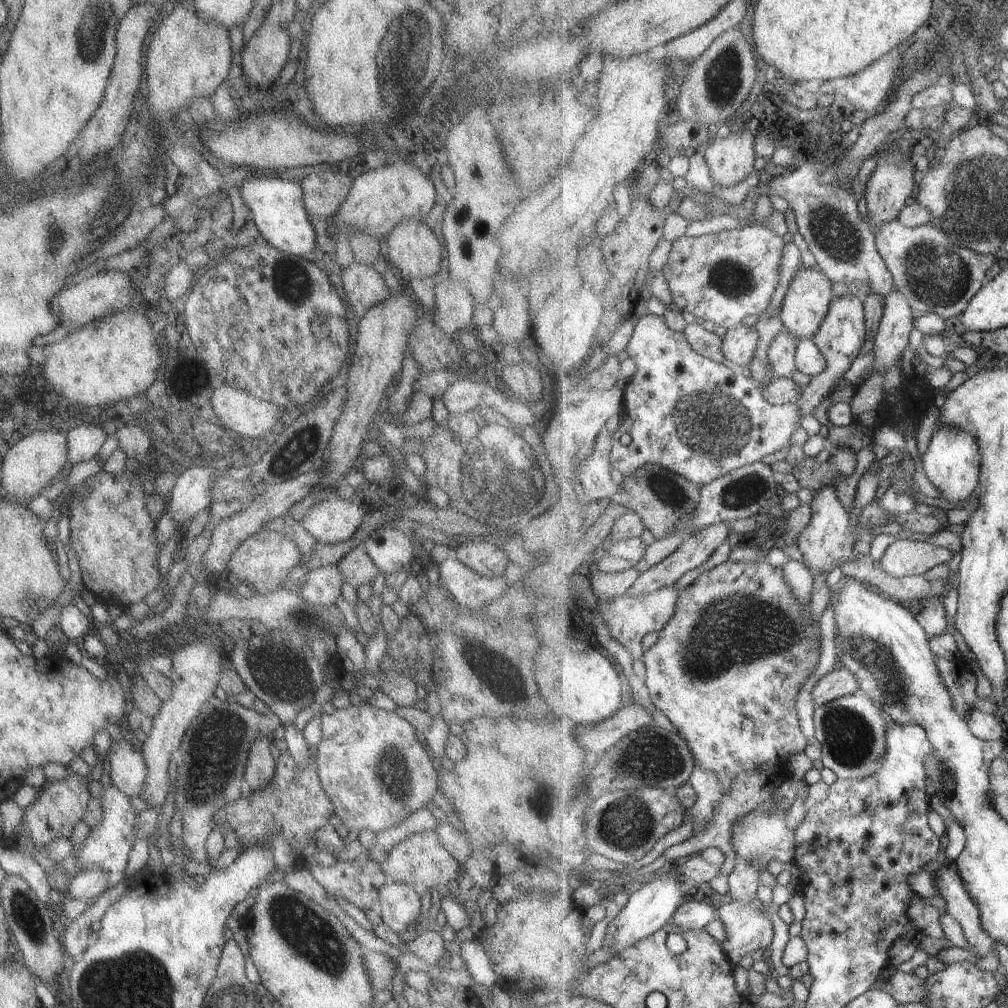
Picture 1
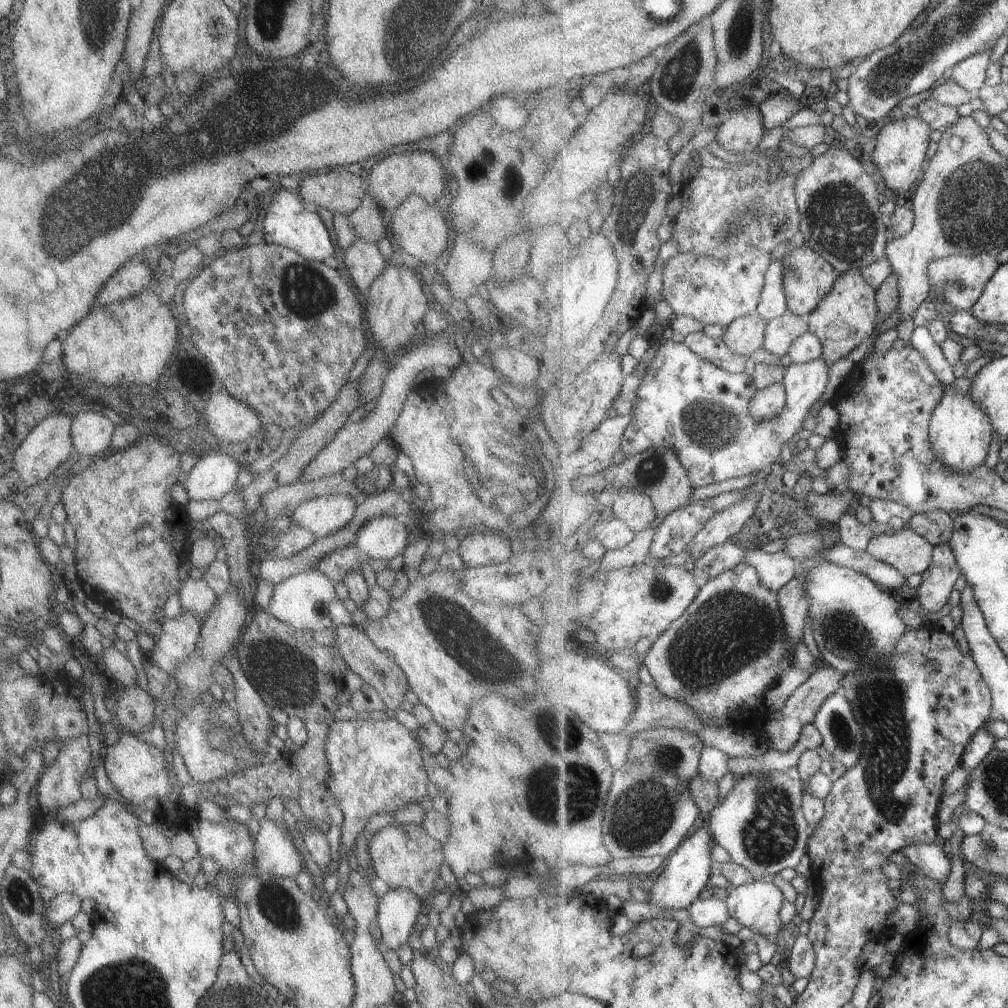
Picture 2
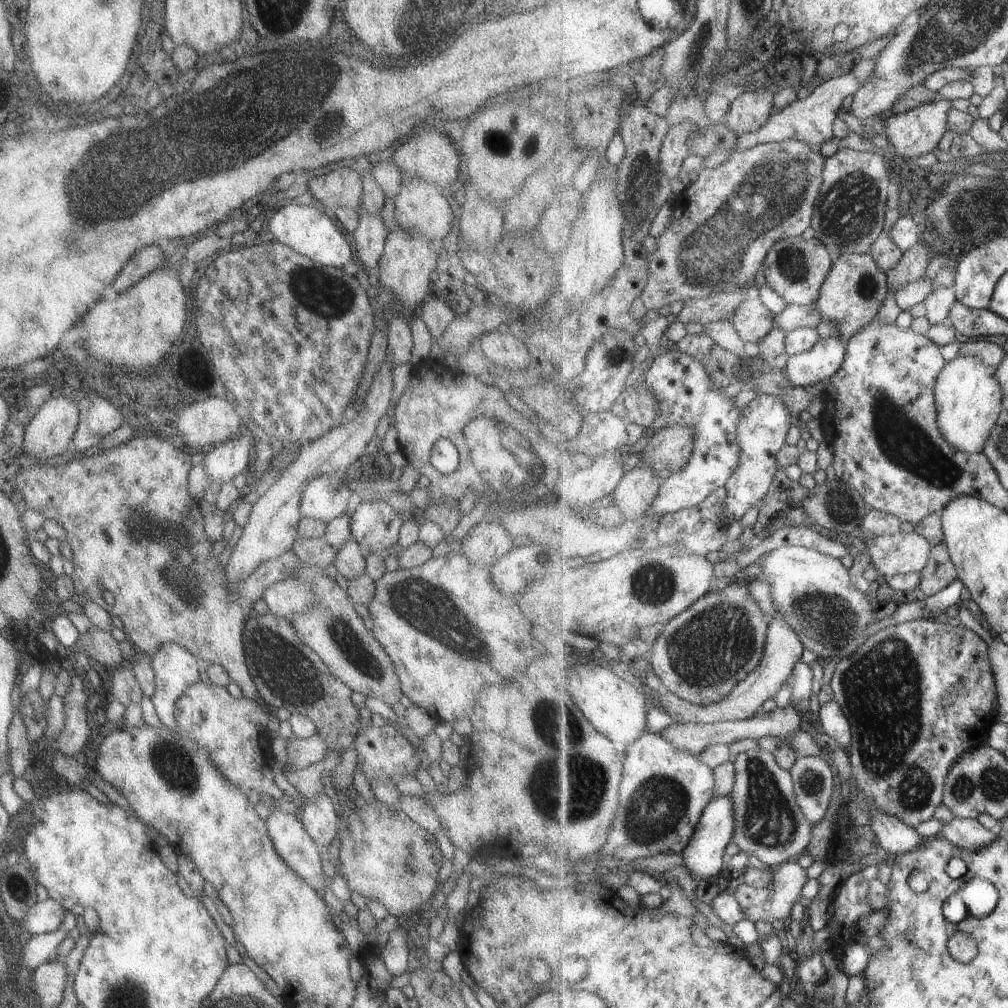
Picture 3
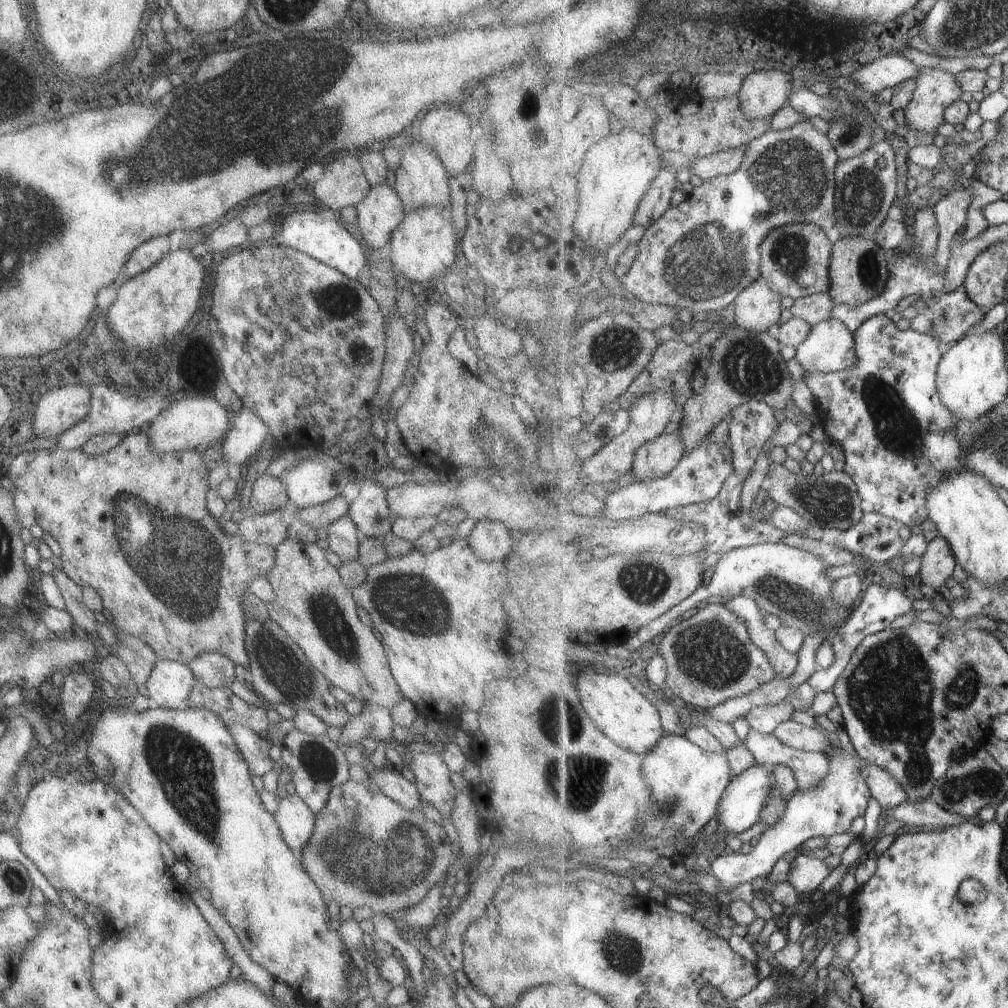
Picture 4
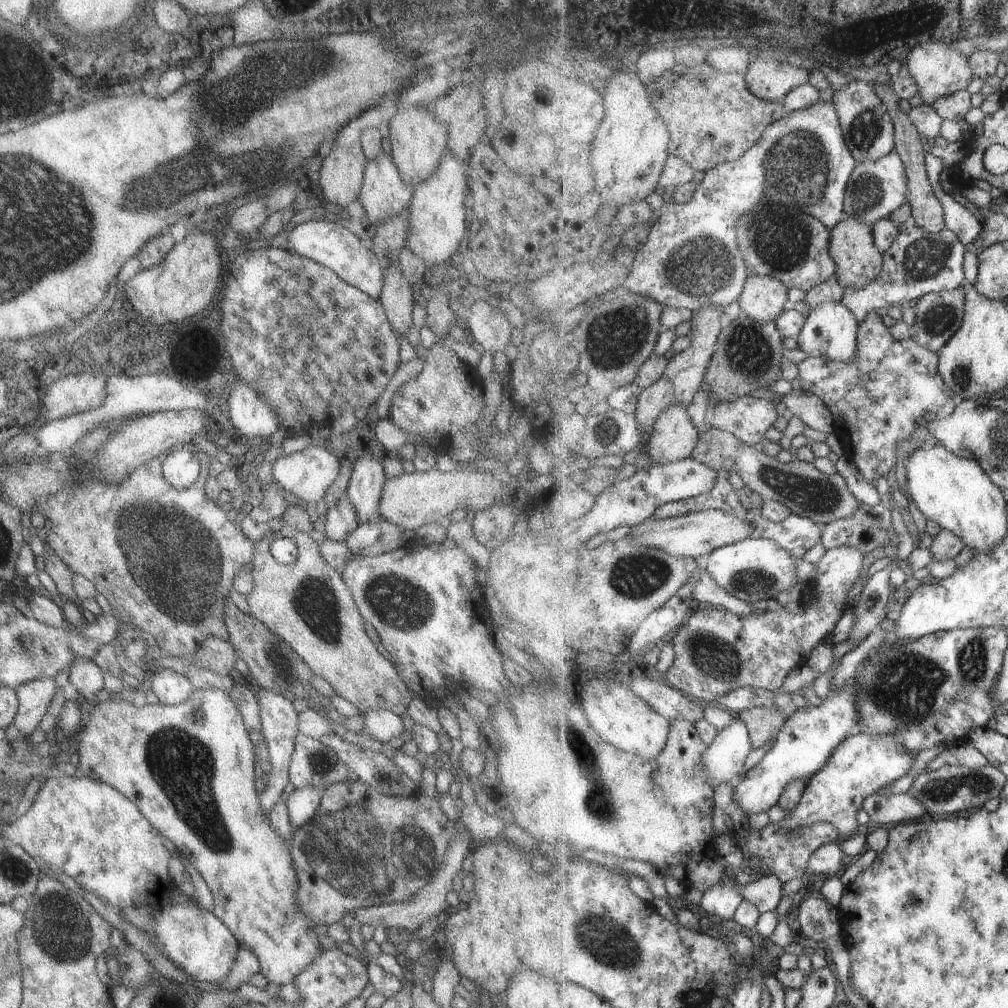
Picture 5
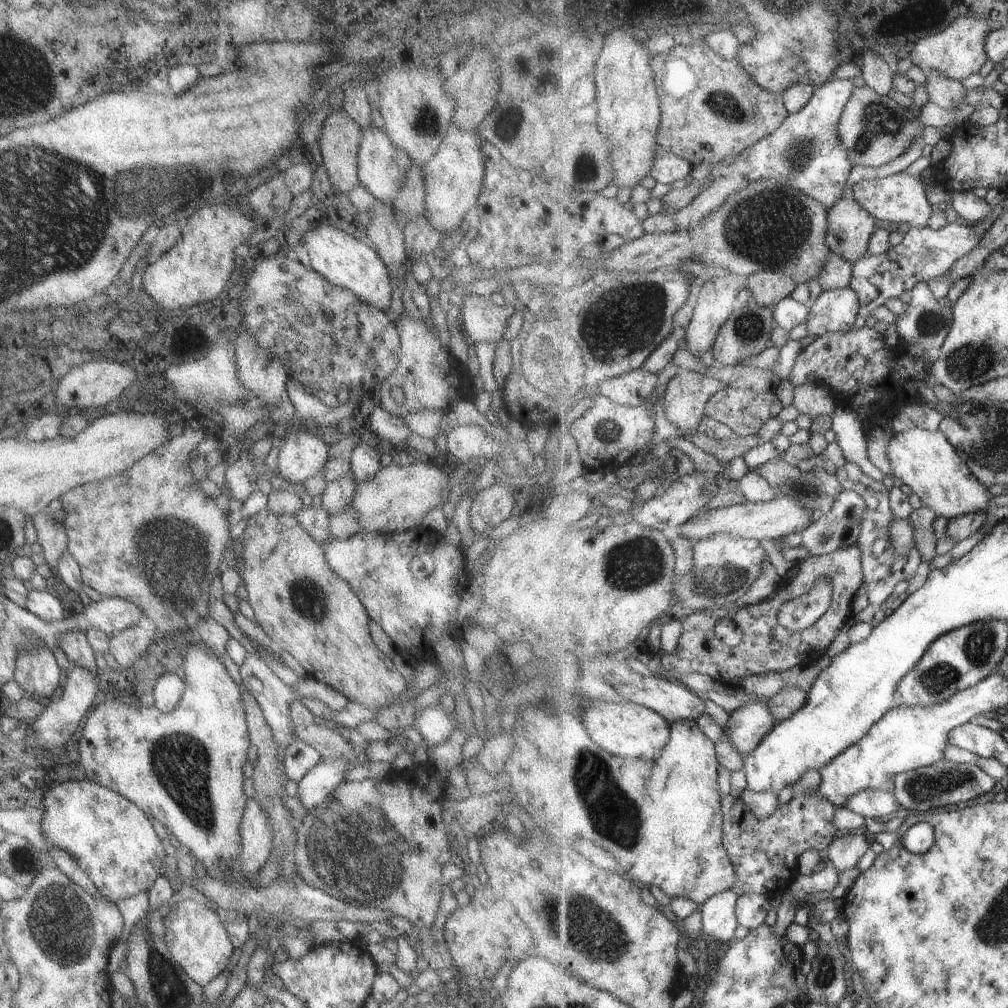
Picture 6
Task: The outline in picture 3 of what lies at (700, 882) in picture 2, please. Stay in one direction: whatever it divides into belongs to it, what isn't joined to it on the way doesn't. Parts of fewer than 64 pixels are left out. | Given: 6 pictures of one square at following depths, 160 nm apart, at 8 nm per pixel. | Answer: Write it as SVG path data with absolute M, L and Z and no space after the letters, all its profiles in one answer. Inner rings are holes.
M732 796L714 798L704 810L703 816L689 841L689 844L681 853L684 863L677 867L678 870L689 871L697 879L703 882L714 881L719 874L723 874L723 868L727 855L727 844L732 842L732 834L735 832L734 802Z

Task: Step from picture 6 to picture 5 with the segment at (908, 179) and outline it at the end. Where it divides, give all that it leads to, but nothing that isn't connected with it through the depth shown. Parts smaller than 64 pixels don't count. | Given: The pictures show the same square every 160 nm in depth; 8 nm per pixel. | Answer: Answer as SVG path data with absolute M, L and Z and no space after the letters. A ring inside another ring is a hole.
M896 150L878 159L865 159L857 163L855 170L852 170L851 180L847 183L845 214L873 226L877 221L887 218L904 202L910 202L912 195L908 186L907 171Z

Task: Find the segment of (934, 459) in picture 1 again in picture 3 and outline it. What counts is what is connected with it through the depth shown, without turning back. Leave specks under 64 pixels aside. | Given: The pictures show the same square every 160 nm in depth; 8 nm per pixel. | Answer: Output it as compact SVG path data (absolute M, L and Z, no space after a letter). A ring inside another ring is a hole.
M961 357L949 361L938 376L936 401L938 406L938 425L943 436L957 449L967 454L981 453L994 432L999 414L1003 412L1003 389L995 378L995 371L979 357Z

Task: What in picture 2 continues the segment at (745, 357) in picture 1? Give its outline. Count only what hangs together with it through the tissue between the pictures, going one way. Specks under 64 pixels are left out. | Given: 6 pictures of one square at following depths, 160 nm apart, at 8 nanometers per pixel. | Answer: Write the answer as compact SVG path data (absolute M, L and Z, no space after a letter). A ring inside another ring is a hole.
M757 312L739 317L724 329L723 339L729 348L740 355L748 356L751 352L763 348L766 328L769 324Z

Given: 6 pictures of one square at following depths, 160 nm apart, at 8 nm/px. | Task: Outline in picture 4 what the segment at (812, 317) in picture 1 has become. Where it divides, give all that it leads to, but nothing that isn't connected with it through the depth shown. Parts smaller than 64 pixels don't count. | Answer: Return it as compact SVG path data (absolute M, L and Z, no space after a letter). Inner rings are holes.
M784 225L772 231L762 244L762 276L771 290L795 300L830 292L830 262L834 244L822 228L808 225Z

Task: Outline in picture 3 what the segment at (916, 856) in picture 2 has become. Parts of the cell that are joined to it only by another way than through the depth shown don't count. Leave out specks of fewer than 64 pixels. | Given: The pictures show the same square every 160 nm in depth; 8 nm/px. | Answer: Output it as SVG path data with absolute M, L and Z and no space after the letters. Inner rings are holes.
M868 803L868 813L872 816L872 827L878 836L880 846L892 856L916 851L921 848L925 838L898 818L883 812L877 805Z

